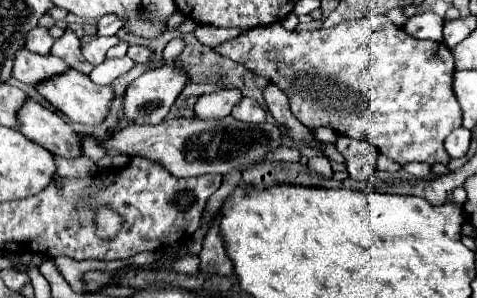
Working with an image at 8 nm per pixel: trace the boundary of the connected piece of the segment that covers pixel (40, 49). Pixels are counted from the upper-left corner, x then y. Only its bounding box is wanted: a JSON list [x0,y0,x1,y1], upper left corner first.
[25,26,53,54]

